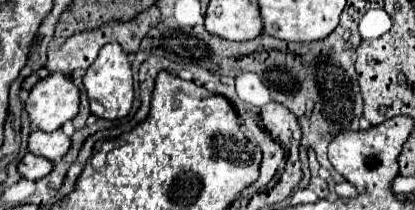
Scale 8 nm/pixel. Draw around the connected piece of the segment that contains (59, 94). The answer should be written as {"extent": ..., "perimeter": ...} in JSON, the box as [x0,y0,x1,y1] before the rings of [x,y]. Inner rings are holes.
{"extent":[24,73,80,133],"perimeter":[[[52,73],[32,87],[24,109],[34,129],[50,133],[78,113],[78,103],[80,93],[70,77]]]}

